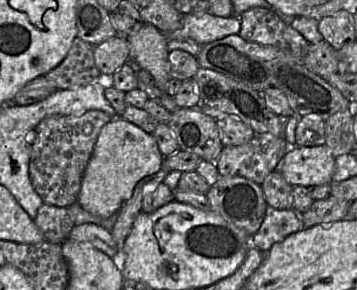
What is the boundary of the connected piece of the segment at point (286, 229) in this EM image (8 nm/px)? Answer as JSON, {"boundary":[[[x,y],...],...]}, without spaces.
{"boundary":[[[266,208],[265,217],[257,232],[251,237],[251,245],[267,253],[277,242],[304,228],[301,216],[294,209]]]}

